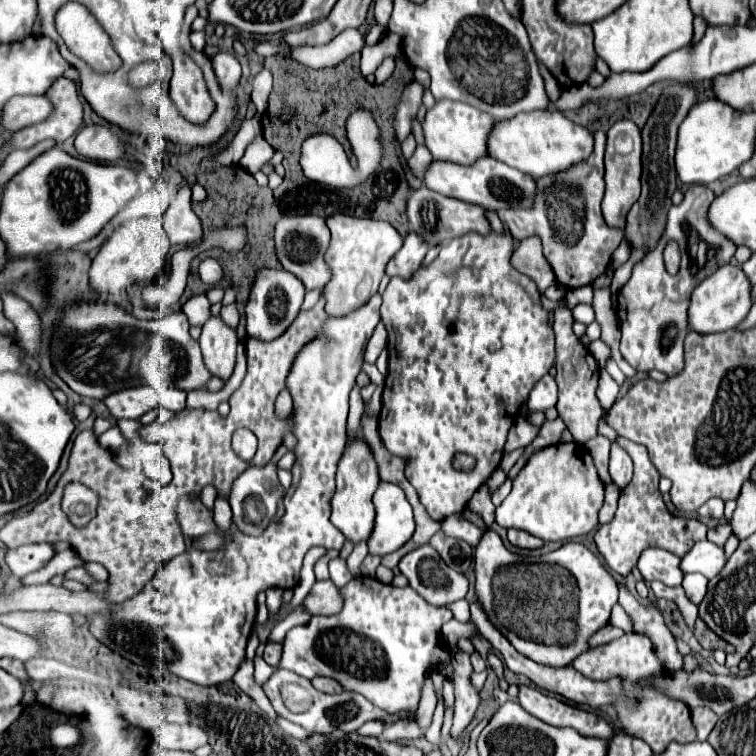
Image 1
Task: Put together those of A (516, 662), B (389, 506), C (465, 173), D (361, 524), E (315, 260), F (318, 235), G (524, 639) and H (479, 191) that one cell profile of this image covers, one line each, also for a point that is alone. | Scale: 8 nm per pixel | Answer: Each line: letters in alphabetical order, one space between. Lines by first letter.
A
B
C H
D
E F
G

